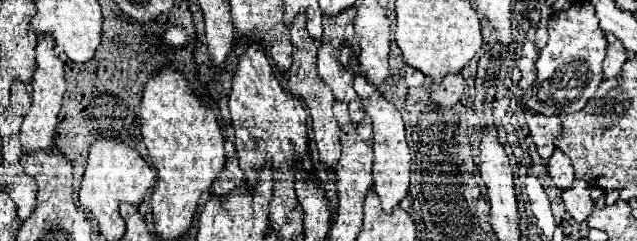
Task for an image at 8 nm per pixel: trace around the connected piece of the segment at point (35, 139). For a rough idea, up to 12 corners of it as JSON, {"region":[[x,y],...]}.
{"region":[[50,36],[36,46],[24,152],[54,148],[64,64]]}

